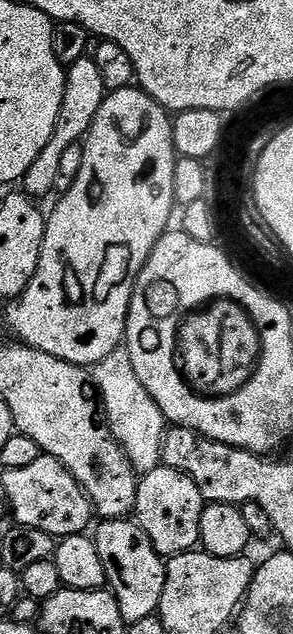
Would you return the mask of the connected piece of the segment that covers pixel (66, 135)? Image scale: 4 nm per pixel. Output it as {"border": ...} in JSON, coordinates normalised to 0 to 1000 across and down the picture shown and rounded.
{"border":[[[304,87],[280,88],[273,98],[225,107],[218,167],[205,167],[205,186],[191,192],[177,224],[164,224],[164,230],[150,230],[150,237],[137,237],[137,249],[123,249],[123,256],[109,256],[109,262],[96,262],[85,278],[68,285],[72,301],[96,309],[147,312],[143,309],[164,308],[171,301],[181,304],[195,298],[205,254],[218,237],[232,237],[232,230],[270,226],[273,218],[294,216],[328,186],[328,174],[341,174],[365,150],[355,123],[341,118],[328,98]]]}

